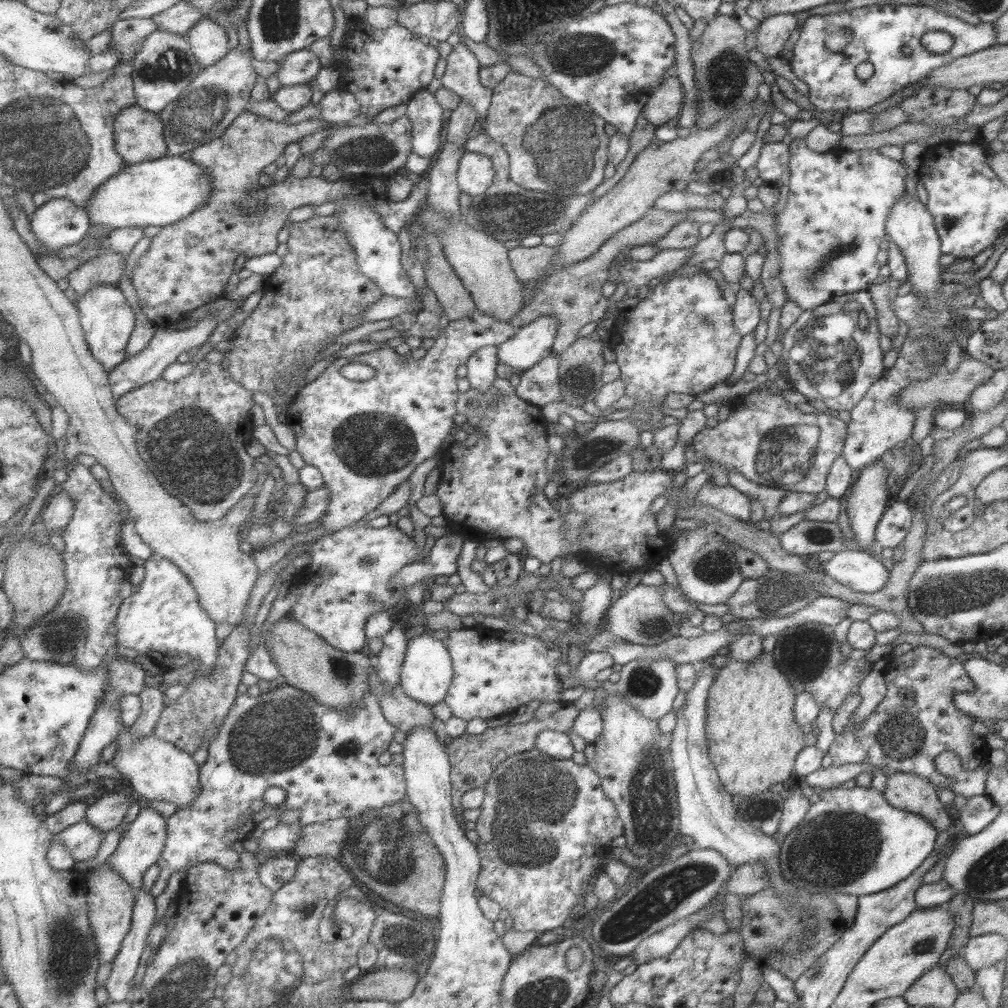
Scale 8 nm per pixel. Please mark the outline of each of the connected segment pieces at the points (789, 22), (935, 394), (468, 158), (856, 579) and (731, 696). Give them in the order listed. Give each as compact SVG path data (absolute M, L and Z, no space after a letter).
M780 12L780 14L772 14L760 24L757 34L757 49L766 58L777 57L781 54L786 40L800 26L801 18L796 13Z
M965 350L961 354L961 362L953 372L945 369L944 365L938 368L938 372L925 381L910 383L908 387L900 391L900 406L904 408L924 408L928 404L935 404L937 407L949 405L966 405L972 391L981 384L988 382L995 370L972 357Z
M472 151L464 155L459 172L462 191L474 198L485 196L497 177L494 159L490 155Z
M849 548L836 552L830 560L818 566L844 586L865 593L882 590L891 573L868 551Z
M765 651L752 662L738 662L729 657L728 661L716 670L715 682L707 701L706 735L710 761L728 794L740 795L743 798L754 796L790 778L797 755L806 746L806 735L795 720L796 696L780 668L776 666L772 654Z

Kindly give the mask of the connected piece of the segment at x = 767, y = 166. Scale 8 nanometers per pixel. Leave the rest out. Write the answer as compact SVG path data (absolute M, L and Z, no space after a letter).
M782 141L764 144L755 165L760 178L767 184L776 184L782 172L790 168L790 155L789 146Z

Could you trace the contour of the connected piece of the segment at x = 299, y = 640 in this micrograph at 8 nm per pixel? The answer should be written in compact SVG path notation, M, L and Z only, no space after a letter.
M294 616L282 618L266 641L287 683L308 692L317 702L334 706L340 711L350 711L373 691L371 679L376 670L377 659L332 646L320 633L310 630Z

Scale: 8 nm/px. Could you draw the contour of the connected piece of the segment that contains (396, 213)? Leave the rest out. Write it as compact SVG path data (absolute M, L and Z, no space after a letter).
M426 175L423 176L423 180L417 184L417 188L415 187L412 190L406 200L395 203L383 200L380 204L376 200L376 203L372 202L372 204L374 204L375 212L378 212L382 216L382 220L386 222L386 226L399 234L404 226L419 212L423 202L428 198L430 189L431 179Z

